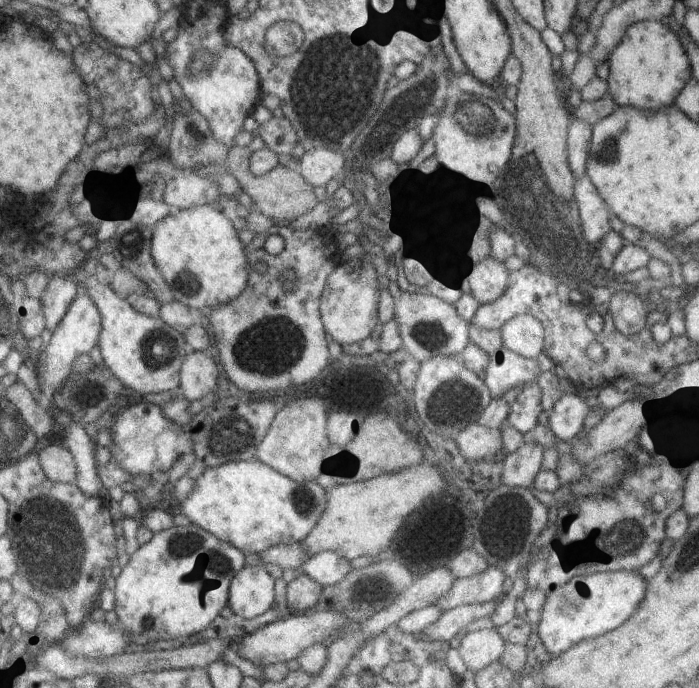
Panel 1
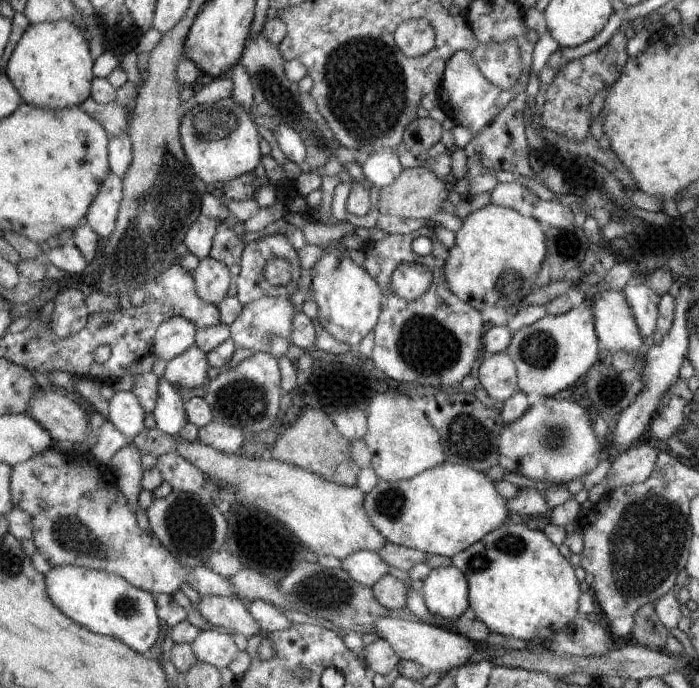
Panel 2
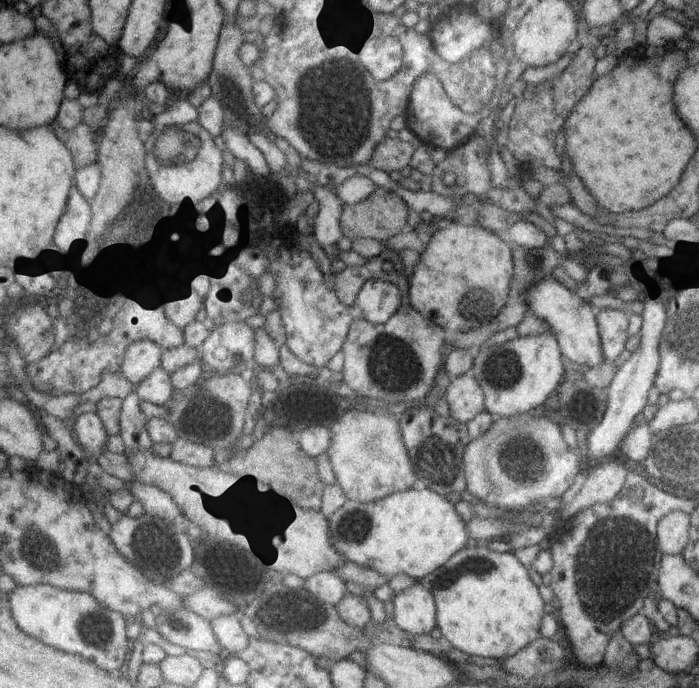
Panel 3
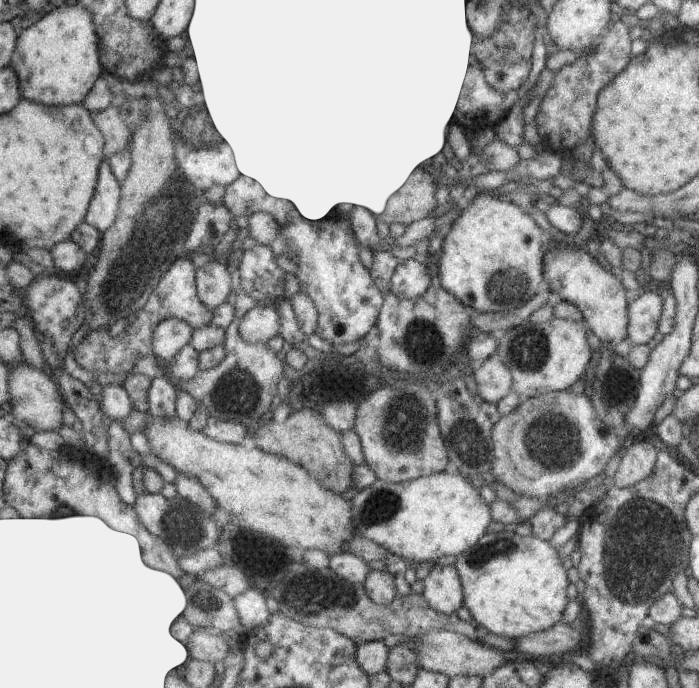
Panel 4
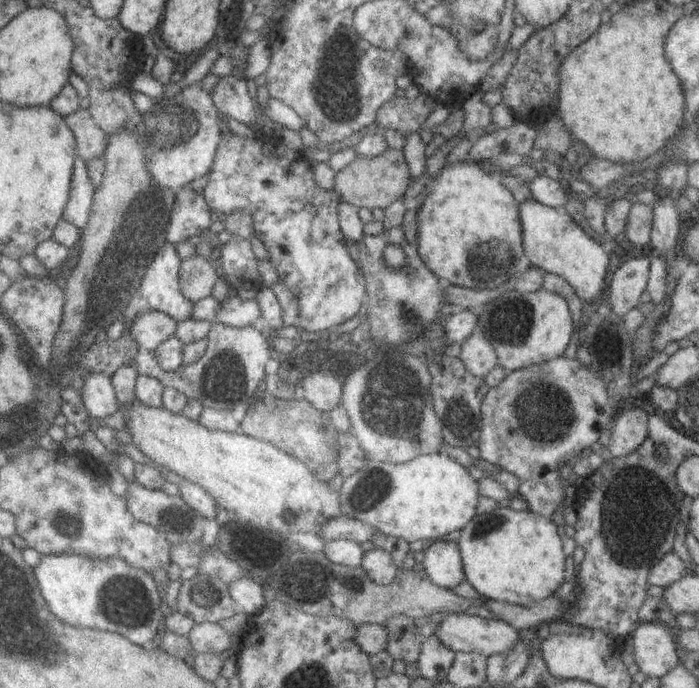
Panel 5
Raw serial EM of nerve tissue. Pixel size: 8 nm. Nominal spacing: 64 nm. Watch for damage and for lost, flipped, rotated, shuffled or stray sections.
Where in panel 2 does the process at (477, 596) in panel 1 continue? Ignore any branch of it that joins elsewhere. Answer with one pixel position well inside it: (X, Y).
(79, 516)

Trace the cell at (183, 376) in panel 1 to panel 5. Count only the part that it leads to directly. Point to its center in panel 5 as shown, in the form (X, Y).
(479, 356)

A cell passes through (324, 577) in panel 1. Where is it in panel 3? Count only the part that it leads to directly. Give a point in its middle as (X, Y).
(327, 586)

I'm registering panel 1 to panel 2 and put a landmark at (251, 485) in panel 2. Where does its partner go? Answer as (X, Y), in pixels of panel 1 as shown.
(447, 485)

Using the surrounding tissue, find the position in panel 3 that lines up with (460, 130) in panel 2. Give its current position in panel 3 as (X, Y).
(428, 150)

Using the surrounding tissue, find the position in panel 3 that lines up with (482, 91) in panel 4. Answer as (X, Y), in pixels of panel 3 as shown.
(449, 111)

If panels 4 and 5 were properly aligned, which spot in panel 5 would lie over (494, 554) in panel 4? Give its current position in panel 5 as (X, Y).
(494, 528)

